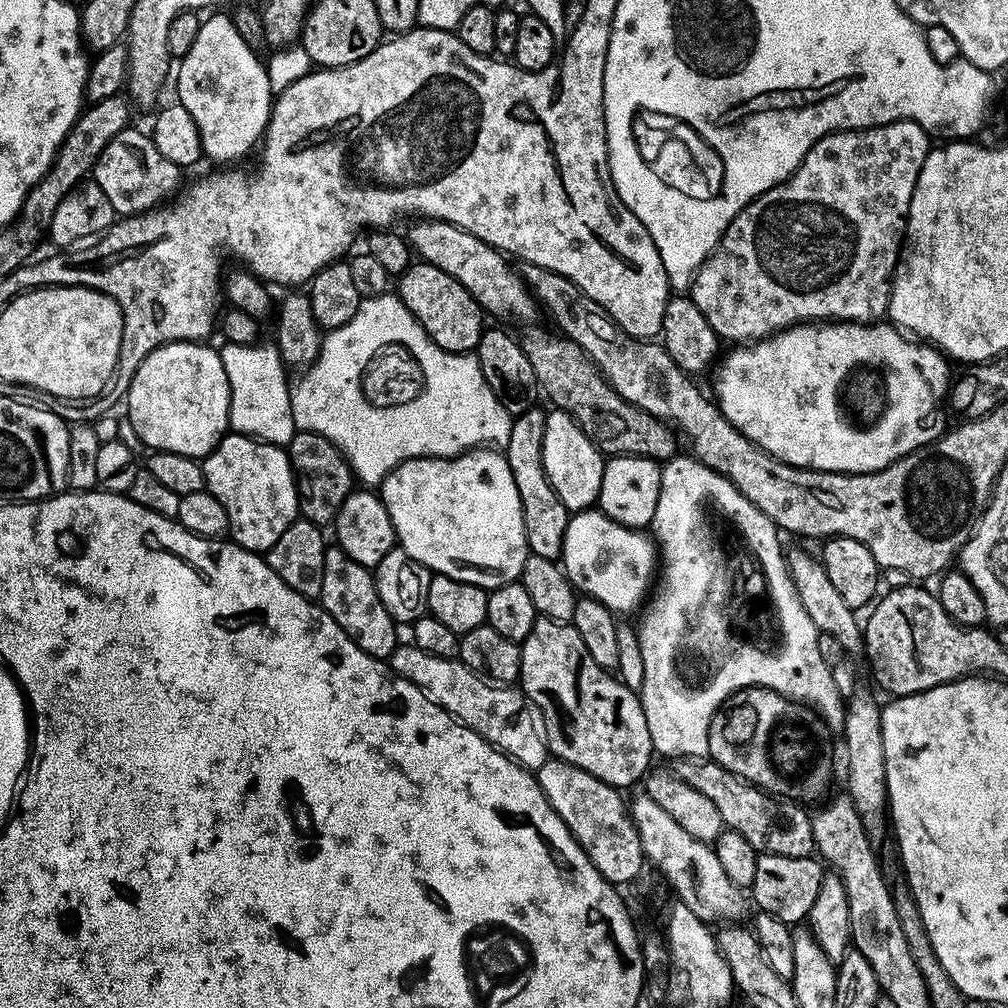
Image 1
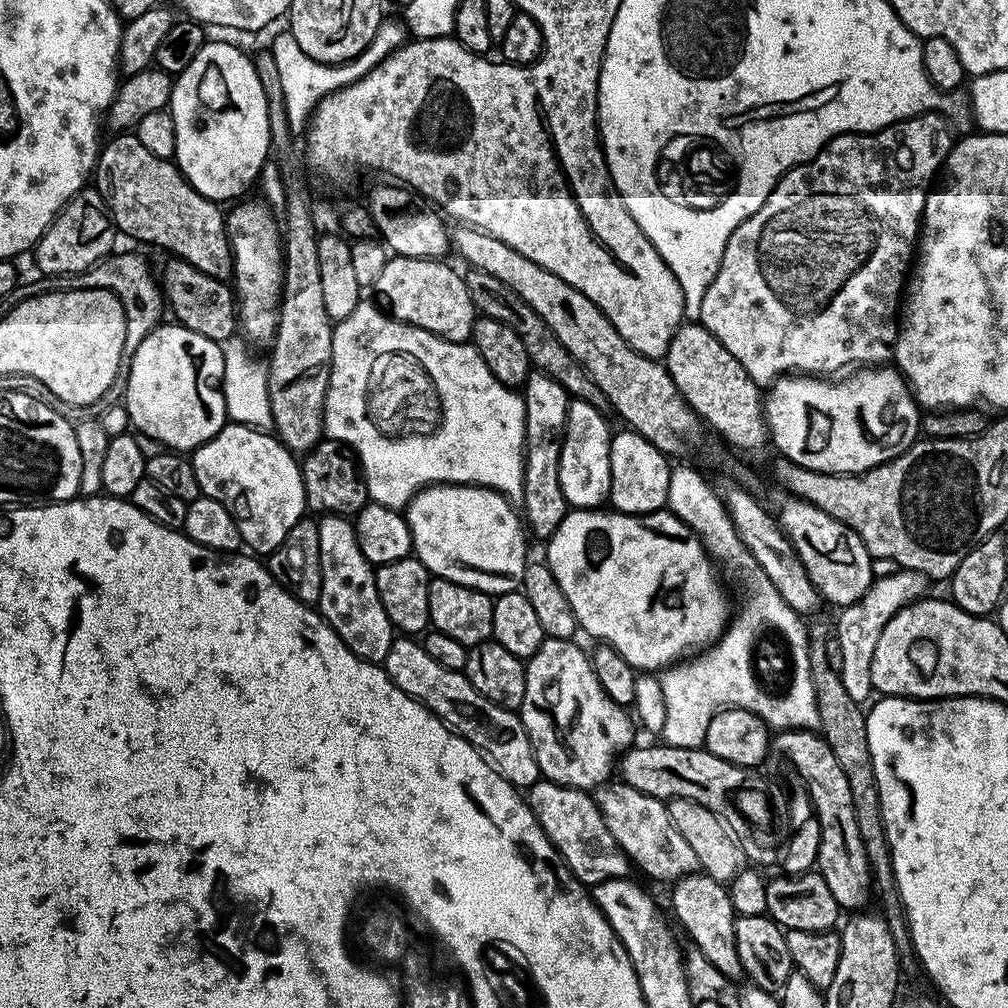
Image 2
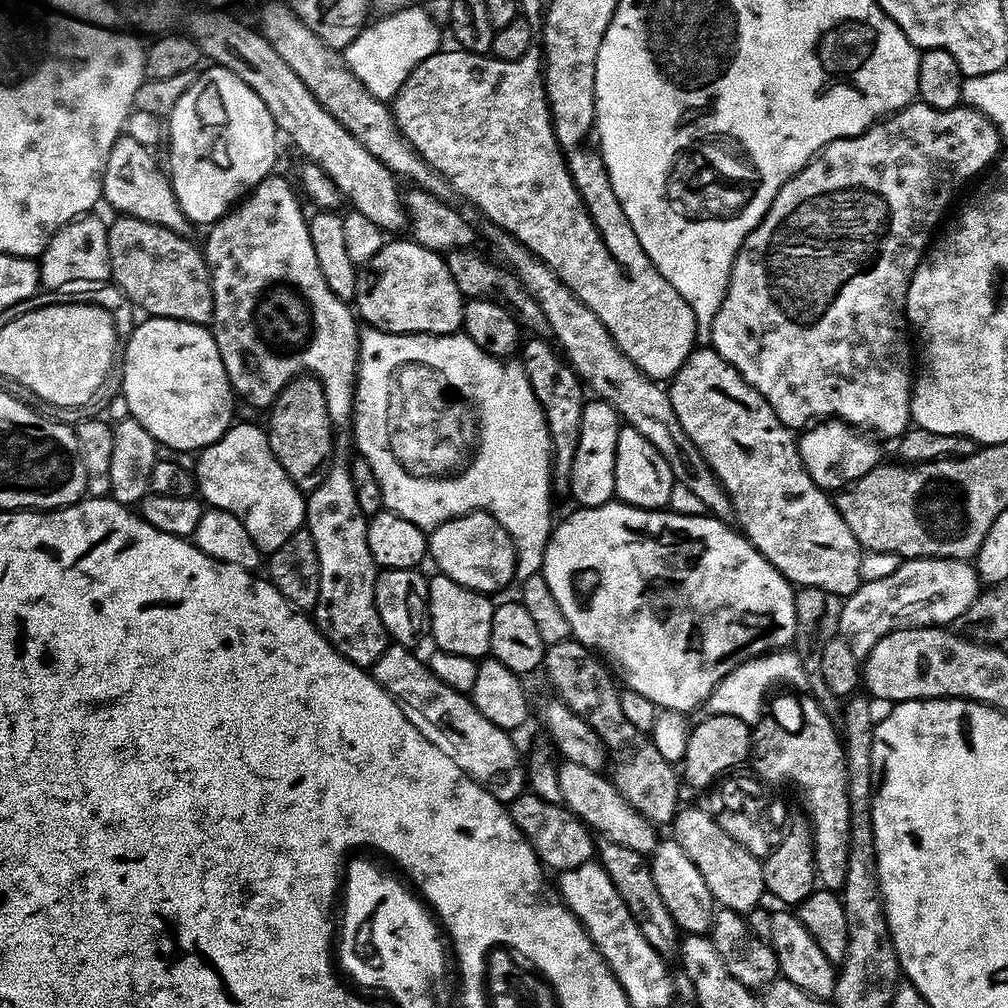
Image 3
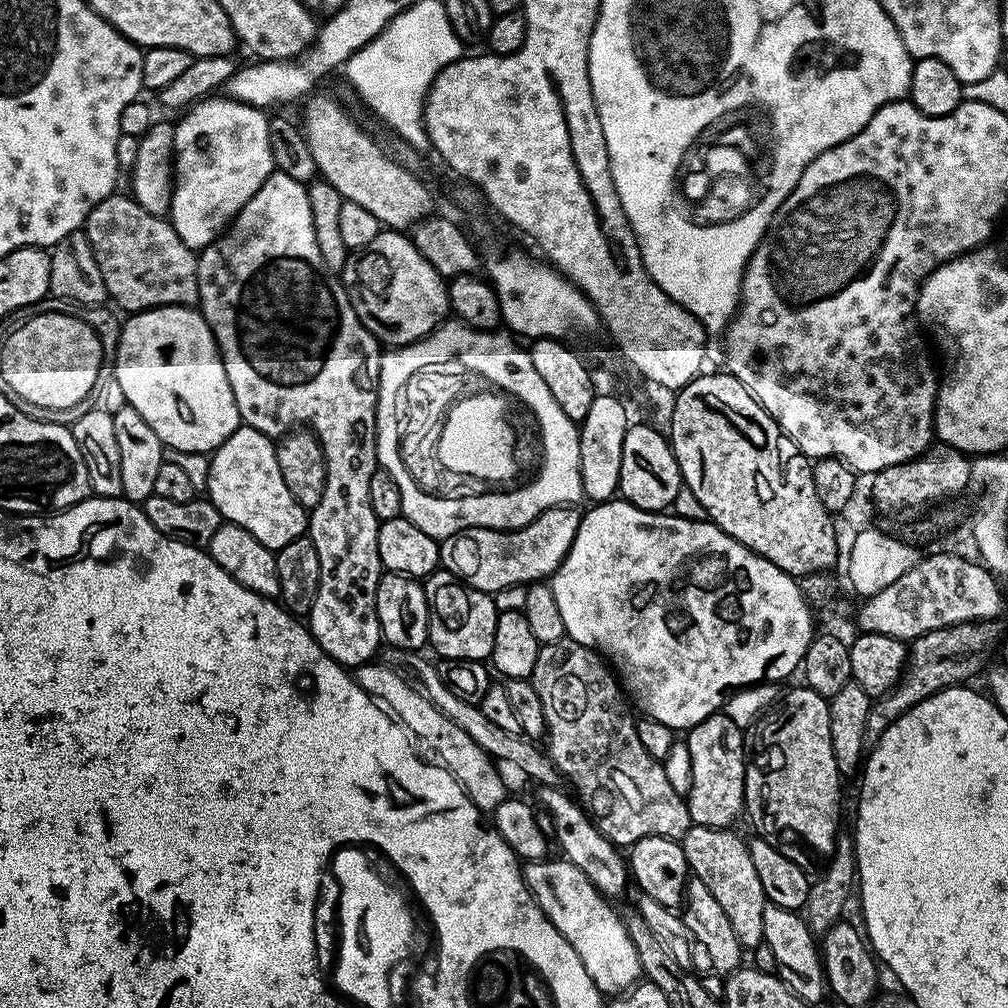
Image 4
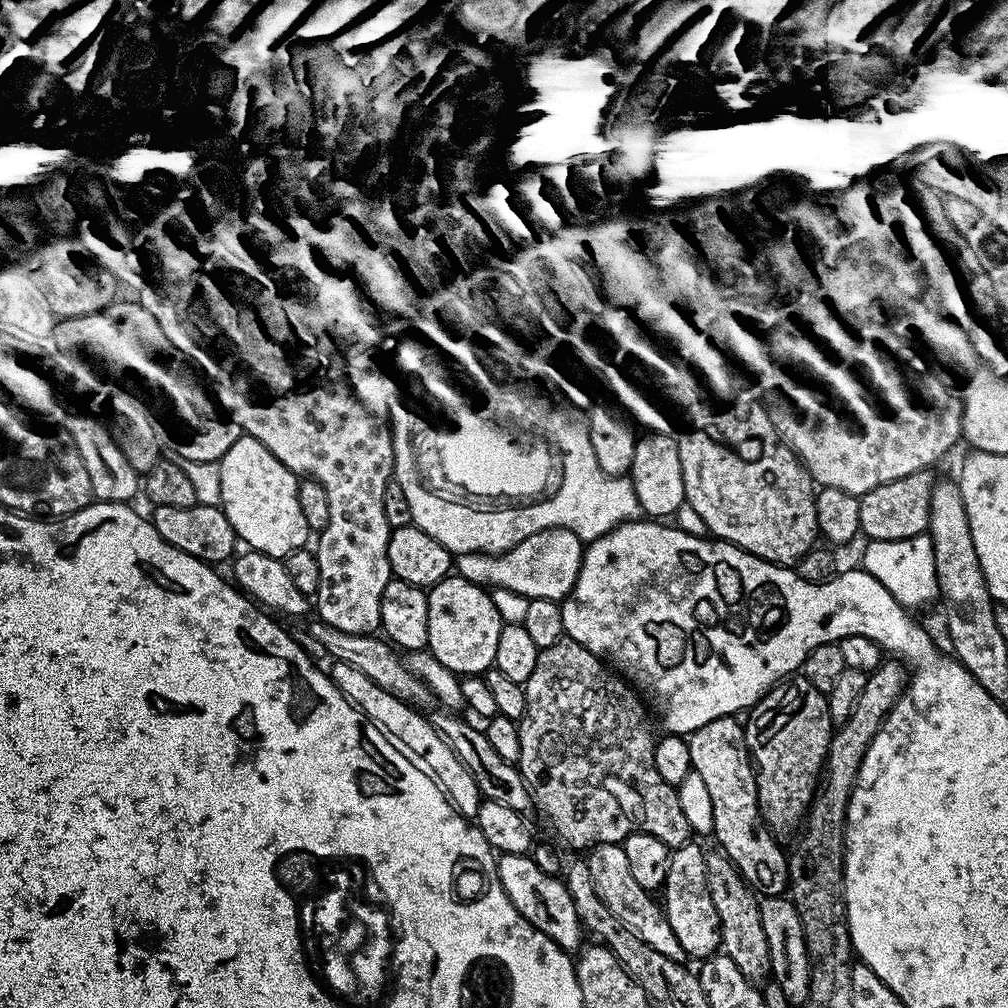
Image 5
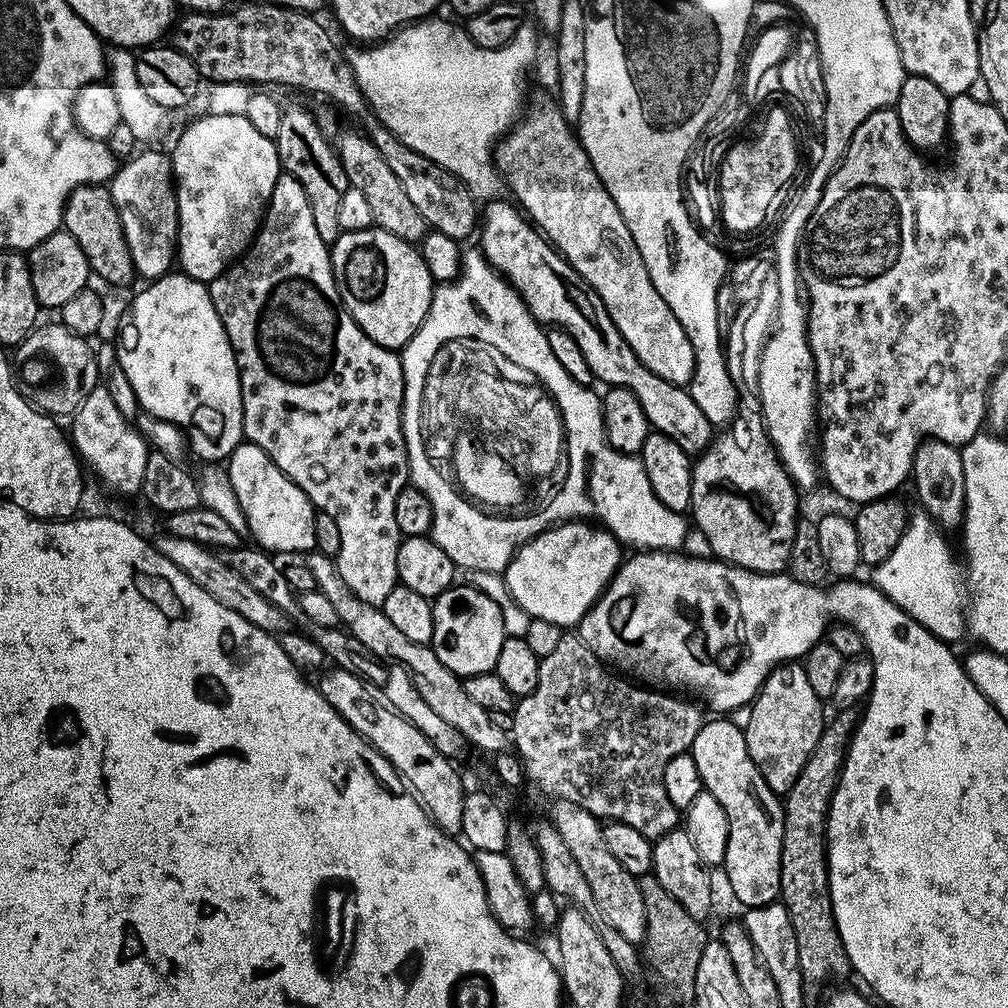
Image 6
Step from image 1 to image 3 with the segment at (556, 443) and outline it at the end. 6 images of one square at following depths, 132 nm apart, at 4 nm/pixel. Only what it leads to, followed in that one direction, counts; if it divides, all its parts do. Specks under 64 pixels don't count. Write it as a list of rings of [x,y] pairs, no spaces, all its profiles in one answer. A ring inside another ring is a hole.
[[[599,398],[589,399],[585,403],[582,410],[582,435],[578,437],[578,454],[574,454],[570,489],[570,496],[577,500],[577,505],[597,508],[615,497],[614,458],[621,427],[622,421],[614,406]]]

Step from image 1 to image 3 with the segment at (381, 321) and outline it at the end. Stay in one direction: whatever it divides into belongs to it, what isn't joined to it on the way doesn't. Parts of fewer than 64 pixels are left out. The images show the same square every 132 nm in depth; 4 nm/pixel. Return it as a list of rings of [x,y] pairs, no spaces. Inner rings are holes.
[[[365,327],[360,332],[360,362],[356,370],[356,393],[354,394],[354,402],[352,403],[352,422],[350,425],[350,433],[356,439],[356,452],[366,458],[366,462],[370,462],[370,470],[374,470],[374,478],[378,478],[378,486],[382,490],[382,498],[384,499],[384,508],[387,511],[398,514],[402,518],[406,518],[406,522],[414,522],[414,526],[431,530],[438,527],[442,522],[453,520],[459,516],[464,516],[467,512],[489,512],[499,524],[504,527],[509,536],[513,539],[513,547],[518,551],[521,559],[530,558],[531,573],[539,573],[544,566],[544,547],[548,544],[548,537],[552,535],[554,527],[554,519],[552,520],[552,500],[554,493],[552,491],[552,443],[550,442],[549,427],[546,426],[545,415],[542,414],[541,404],[536,398],[533,400],[520,400],[520,396],[534,396],[533,388],[529,385],[529,379],[526,378],[523,363],[516,358],[510,358],[504,361],[501,357],[490,356],[486,354],[480,347],[474,345],[469,336],[464,333],[448,333],[446,335],[430,335],[429,332],[383,332],[377,328]],[[400,360],[428,360],[428,364],[436,364],[436,368],[440,368],[445,376],[448,376],[452,383],[461,389],[465,401],[474,402],[478,405],[480,412],[480,445],[476,448],[476,457],[469,462],[468,468],[461,470],[457,476],[440,476],[435,480],[432,476],[415,476],[415,471],[409,470],[398,460],[392,460],[392,456],[388,456],[387,450],[384,449],[384,400],[388,400],[388,372],[392,372],[392,368],[396,368],[396,364],[400,364]]]

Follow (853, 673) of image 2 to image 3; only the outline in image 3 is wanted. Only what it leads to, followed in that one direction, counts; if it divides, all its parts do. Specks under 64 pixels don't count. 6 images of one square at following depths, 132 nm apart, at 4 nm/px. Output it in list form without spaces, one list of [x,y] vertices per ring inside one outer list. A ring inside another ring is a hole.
[[[934,558],[933,560],[909,560],[897,563],[893,572],[886,578],[868,579],[861,583],[855,592],[850,593],[842,606],[842,618],[838,635],[846,638],[850,650],[861,658],[866,658],[875,644],[886,634],[901,626],[913,628],[931,628],[951,625],[969,608],[982,591],[982,581],[976,575],[976,569],[969,561]]]

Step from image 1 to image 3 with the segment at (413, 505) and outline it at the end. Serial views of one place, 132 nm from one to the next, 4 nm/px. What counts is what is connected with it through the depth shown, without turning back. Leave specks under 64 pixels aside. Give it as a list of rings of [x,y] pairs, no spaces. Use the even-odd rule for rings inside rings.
[[[467,512],[431,529],[428,536],[428,556],[439,571],[454,582],[476,592],[493,594],[512,580],[512,571],[518,563],[518,552],[513,539],[489,512]]]

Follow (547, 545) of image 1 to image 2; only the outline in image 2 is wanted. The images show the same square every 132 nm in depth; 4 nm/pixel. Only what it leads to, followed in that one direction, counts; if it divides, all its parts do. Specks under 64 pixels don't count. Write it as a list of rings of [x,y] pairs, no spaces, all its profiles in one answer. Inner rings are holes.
[[[529,371],[528,380],[522,389],[525,404],[524,440],[524,498],[522,501],[522,520],[527,531],[547,542],[562,526],[570,506],[566,494],[562,494],[562,482],[558,482],[558,462],[562,458],[562,442],[568,417],[568,392],[554,378],[545,372]]]

